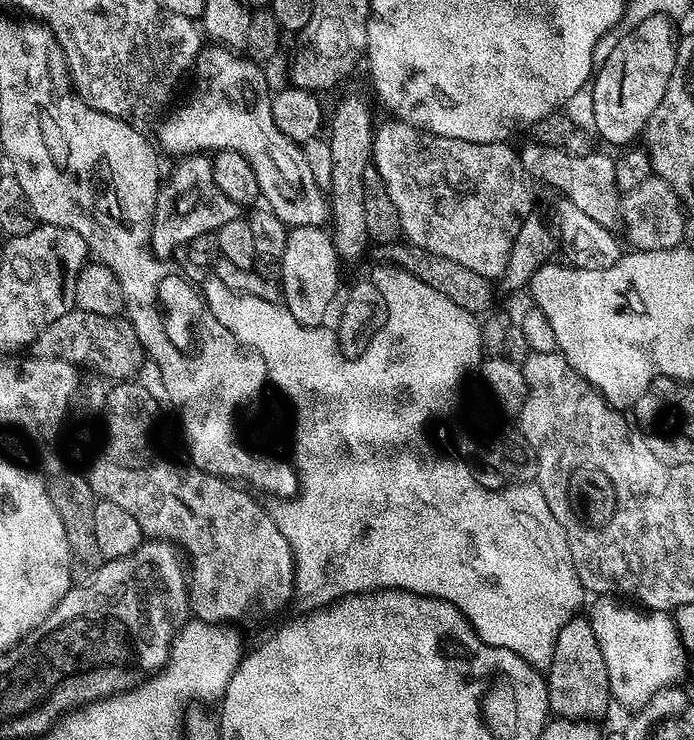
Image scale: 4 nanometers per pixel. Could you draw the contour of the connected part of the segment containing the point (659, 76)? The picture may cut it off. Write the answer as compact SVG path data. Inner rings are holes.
M667 15L652 16L628 36L623 36L610 56L595 69L590 89L600 140L628 146L643 128L645 131L658 102L662 102L668 89L670 74L676 65L677 47L678 32L673 21Z

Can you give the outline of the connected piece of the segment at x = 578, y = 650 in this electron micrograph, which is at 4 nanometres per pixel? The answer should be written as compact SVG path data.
M573 618L568 621L556 639L552 664L546 669L546 683L548 686L548 706L557 717L570 720L588 720L596 718L604 708L604 703L609 703L608 675L606 674L606 662L602 658L602 650L594 638L591 623L587 619Z

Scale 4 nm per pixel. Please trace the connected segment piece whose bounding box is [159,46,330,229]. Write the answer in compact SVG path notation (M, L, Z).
M228 46L216 47L220 48L201 47L194 65L196 85L192 88L192 97L163 121L159 147L173 152L176 158L212 154L221 148L234 150L254 166L254 178L258 178L263 203L289 229L327 225L328 202L314 182L314 174L310 174L303 147L292 143L274 126L273 93L268 92L268 80L260 69L263 67Z

